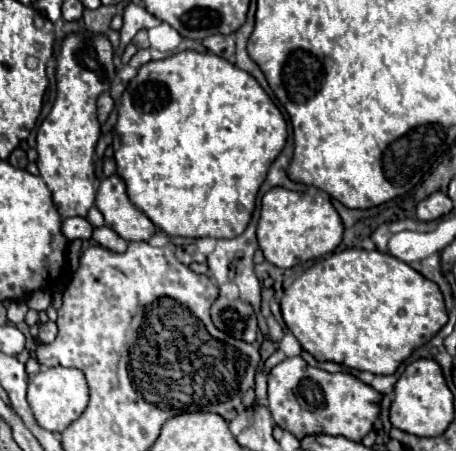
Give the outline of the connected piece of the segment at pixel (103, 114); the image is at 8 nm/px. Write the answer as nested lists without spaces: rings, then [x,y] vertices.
[[[104,92],[100,98],[98,98],[98,120],[104,124],[108,120],[108,116],[112,114],[114,110],[114,100],[108,92]]]

